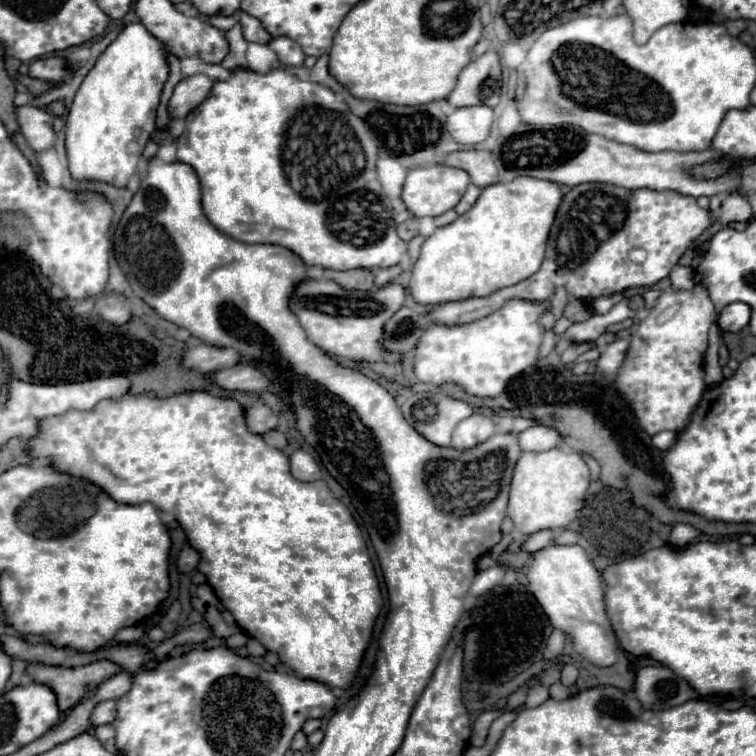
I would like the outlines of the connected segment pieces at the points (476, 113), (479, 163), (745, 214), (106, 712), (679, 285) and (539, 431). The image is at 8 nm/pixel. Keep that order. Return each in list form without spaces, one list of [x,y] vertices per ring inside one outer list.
[[[488,106],[458,108],[448,116],[448,132],[460,144],[478,144],[488,138],[492,116],[494,112]]]
[[[464,150],[464,152],[452,152],[446,156],[444,164],[454,166],[454,168],[462,168],[470,174],[472,184],[484,188],[490,184],[496,184],[498,178],[498,170],[494,164],[494,158],[490,152],[486,150]]]
[[[732,192],[724,202],[722,202],[722,208],[720,208],[720,222],[724,226],[728,226],[730,222],[748,222],[752,218],[752,208],[748,204],[748,200],[738,194],[738,192]]]
[[[108,700],[94,708],[90,722],[92,726],[102,726],[102,724],[112,724],[114,718],[116,718],[116,700]]]
[[[676,266],[670,272],[670,280],[672,280],[672,286],[676,290],[692,290],[696,286],[694,270],[692,268],[686,268],[686,266]]]
[[[542,424],[540,426],[532,426],[532,428],[524,430],[524,432],[520,432],[518,440],[520,440],[520,448],[524,452],[530,452],[530,450],[534,450],[534,452],[550,450],[550,448],[562,446],[562,442],[564,442],[562,434],[558,434],[556,428],[542,426]]]

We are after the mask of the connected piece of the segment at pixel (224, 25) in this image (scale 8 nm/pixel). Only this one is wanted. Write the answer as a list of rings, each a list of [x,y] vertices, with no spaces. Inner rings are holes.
[[[208,16],[208,22],[212,24],[212,26],[216,26],[218,30],[230,30],[238,20],[234,18],[234,16]]]

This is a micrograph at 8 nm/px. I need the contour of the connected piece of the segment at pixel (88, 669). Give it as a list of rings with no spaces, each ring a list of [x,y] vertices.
[[[96,660],[84,666],[50,666],[34,662],[28,666],[28,676],[34,682],[42,682],[56,692],[58,706],[62,712],[68,712],[80,702],[88,688],[96,688],[104,680],[118,674],[122,668],[110,660]]]

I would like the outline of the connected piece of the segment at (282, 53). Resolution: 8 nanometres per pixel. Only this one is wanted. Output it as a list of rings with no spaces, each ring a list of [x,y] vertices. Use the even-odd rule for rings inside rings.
[[[282,36],[282,38],[272,38],[272,42],[268,44],[276,54],[278,54],[278,58],[280,58],[280,62],[282,64],[288,64],[288,66],[300,66],[302,62],[304,62],[304,54],[302,54],[302,48],[294,42],[294,40],[290,40],[290,38],[286,38],[286,36]]]

